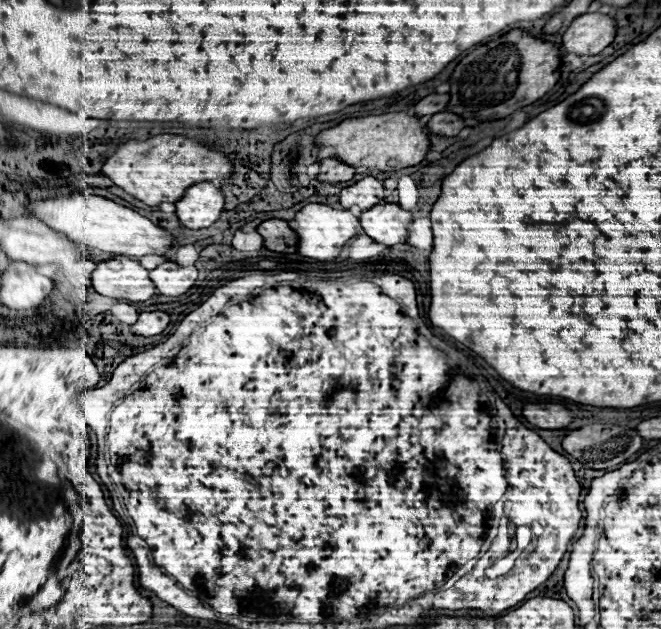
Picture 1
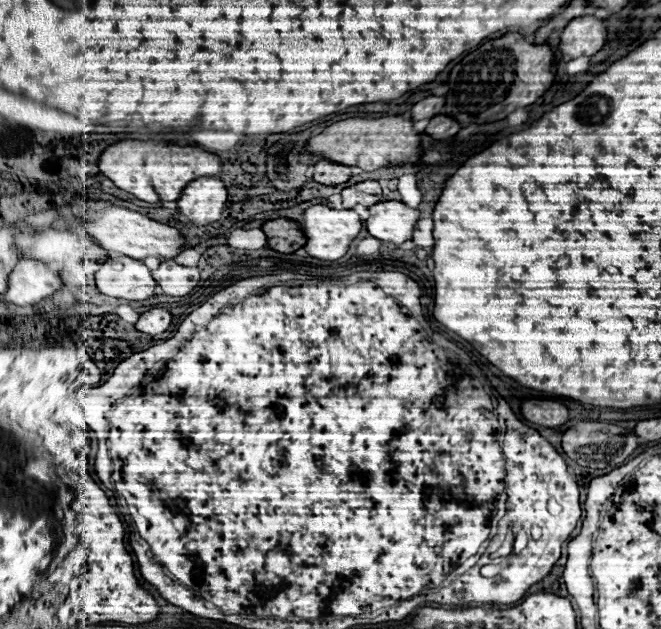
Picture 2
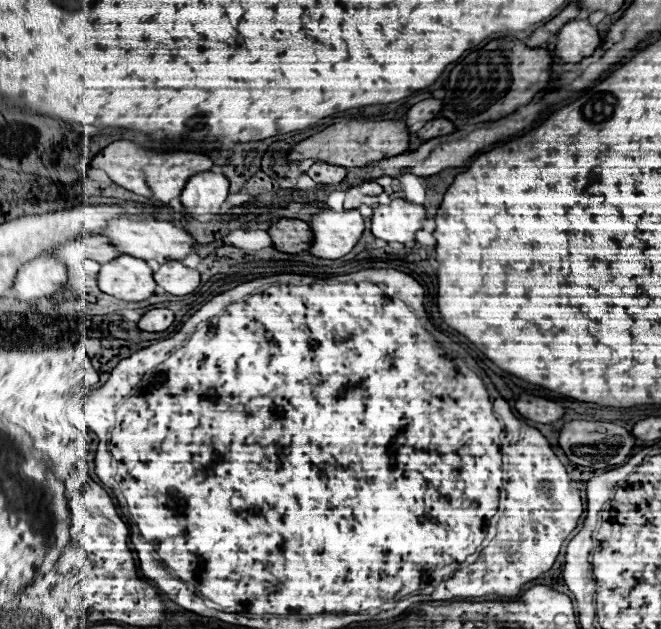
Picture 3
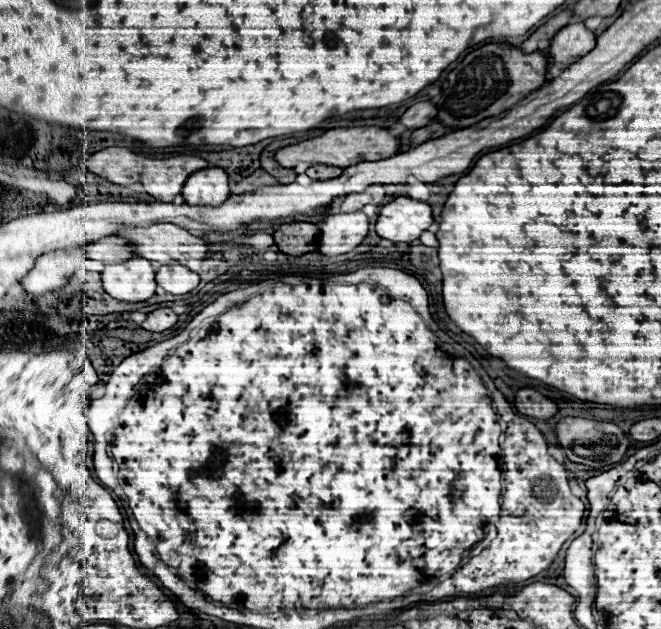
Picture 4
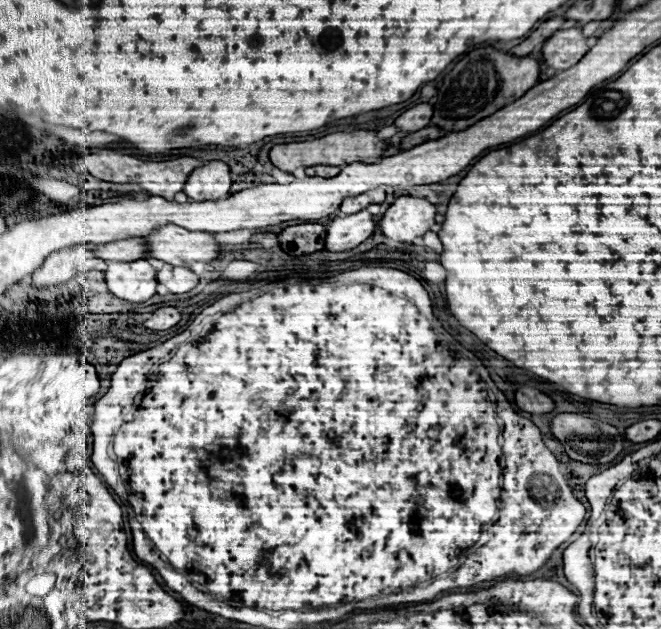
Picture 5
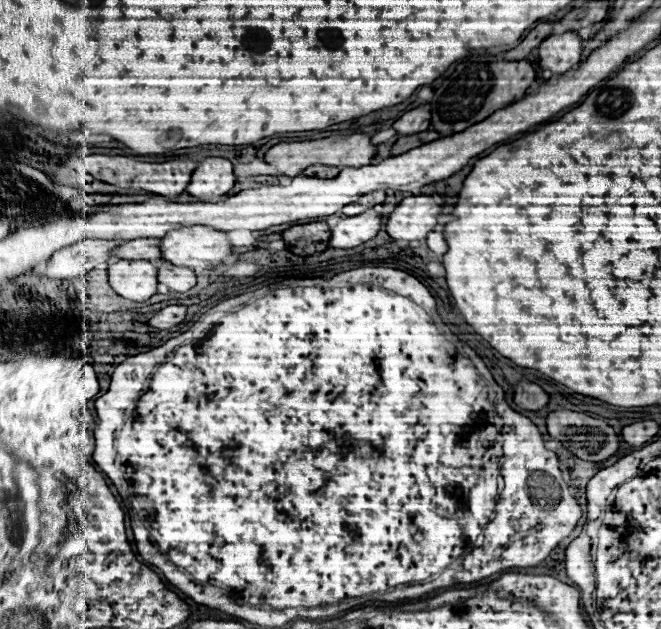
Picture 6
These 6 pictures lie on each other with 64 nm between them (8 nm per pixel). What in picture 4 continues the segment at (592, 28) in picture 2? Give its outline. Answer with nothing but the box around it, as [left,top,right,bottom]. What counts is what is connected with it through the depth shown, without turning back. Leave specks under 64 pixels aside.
[550,22,596,66]

